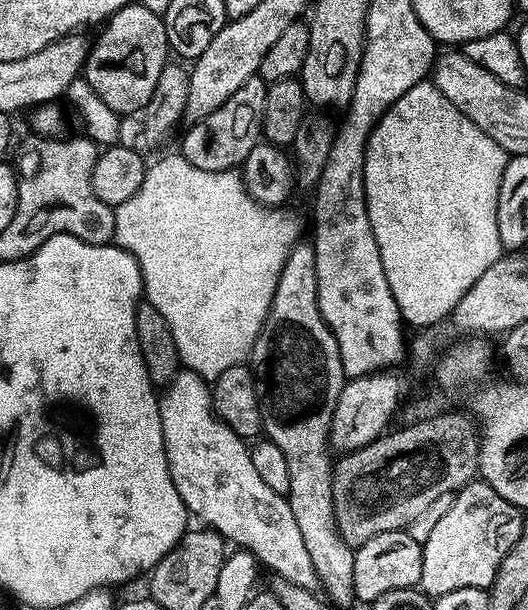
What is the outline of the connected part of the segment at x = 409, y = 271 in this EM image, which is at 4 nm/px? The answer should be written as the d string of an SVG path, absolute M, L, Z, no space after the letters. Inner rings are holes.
M426 80L415 84L399 100L395 100L385 115L377 121L377 127L373 129L369 136L369 144L365 147L365 203L369 209L369 219L371 228L375 232L375 240L379 244L379 252L383 260L383 272L387 276L387 284L391 284L391 292L401 309L402 319L410 327L413 326L433 326L440 318L448 319L453 313L453 309L459 304L459 300L503 256L503 249L499 236L499 224L497 223L497 209L499 208L500 182L503 180L504 168L510 160L510 155L505 153L499 143L491 140L487 132L483 132L475 123L447 96L443 96L441 89L432 81Z

